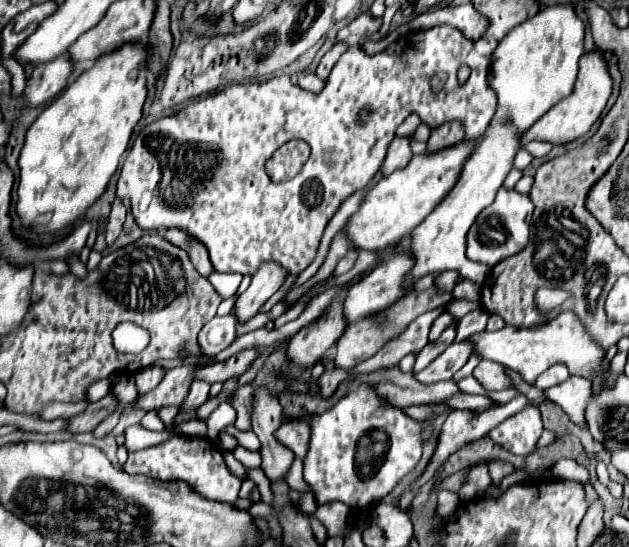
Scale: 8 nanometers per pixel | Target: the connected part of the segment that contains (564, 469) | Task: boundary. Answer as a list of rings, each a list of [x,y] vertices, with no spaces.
[[[562,459],[558,461],[552,469],[552,475],[561,480],[576,481],[586,483],[590,481],[588,470],[572,459]]]

